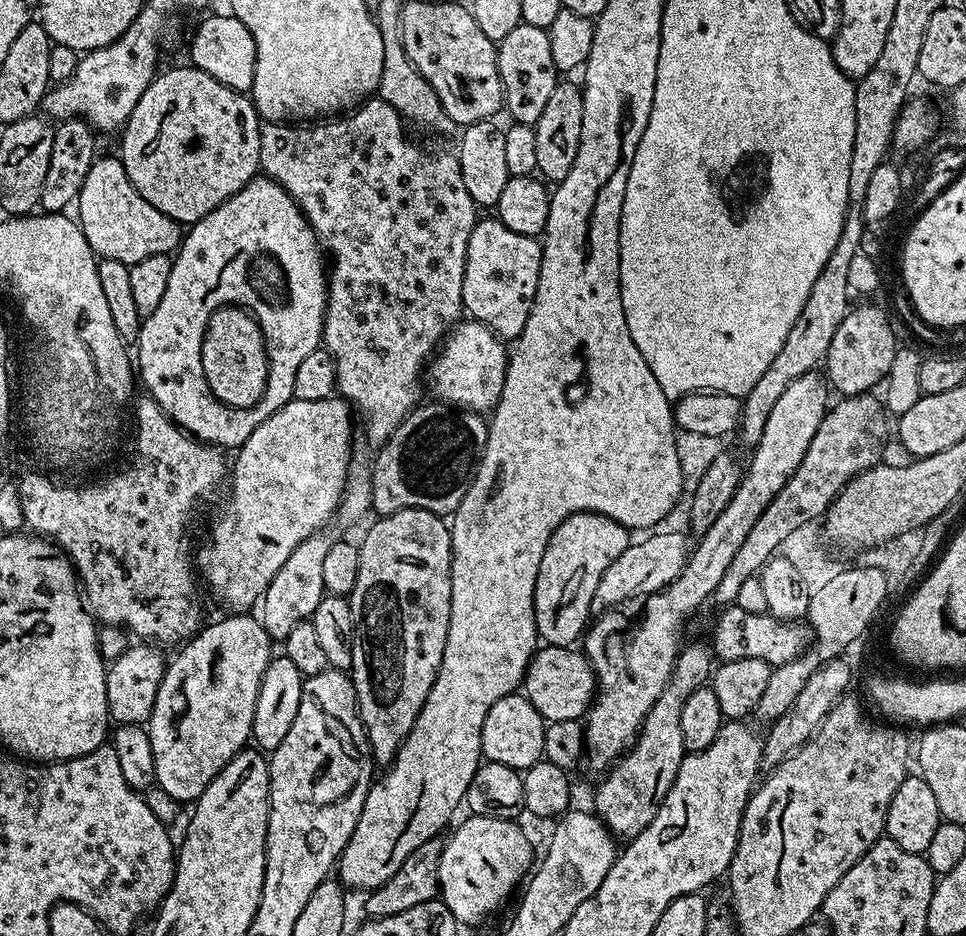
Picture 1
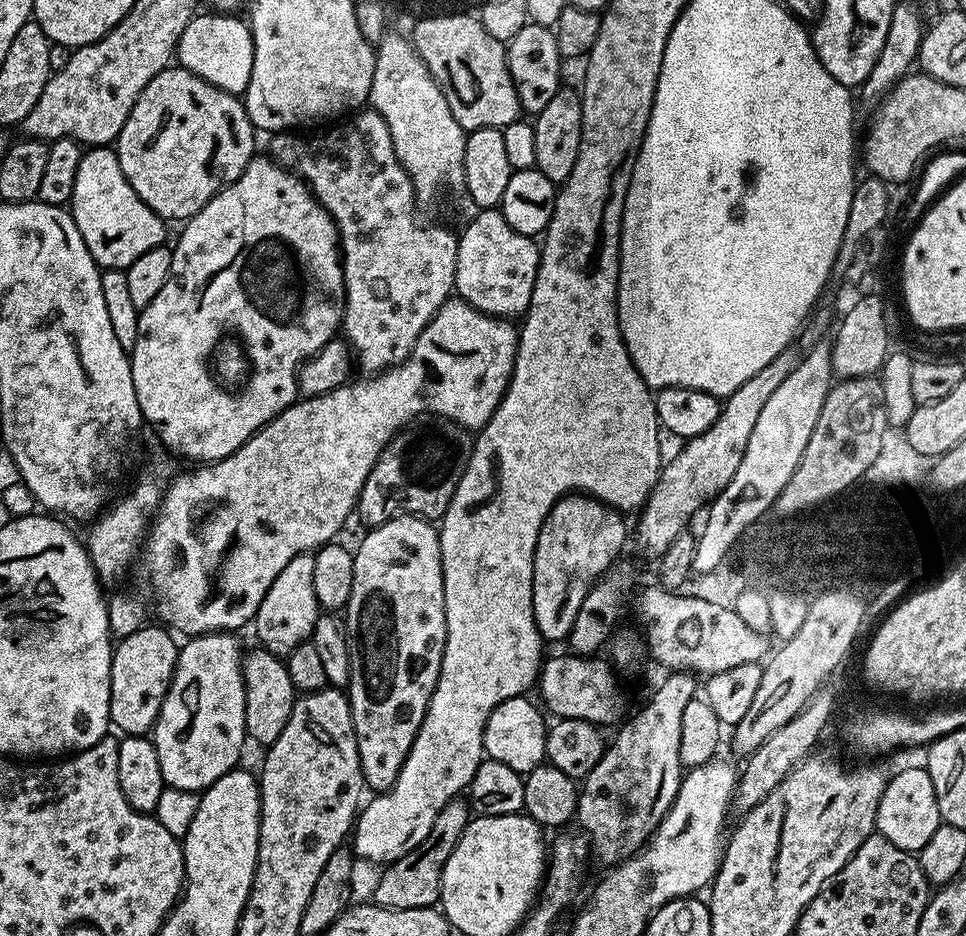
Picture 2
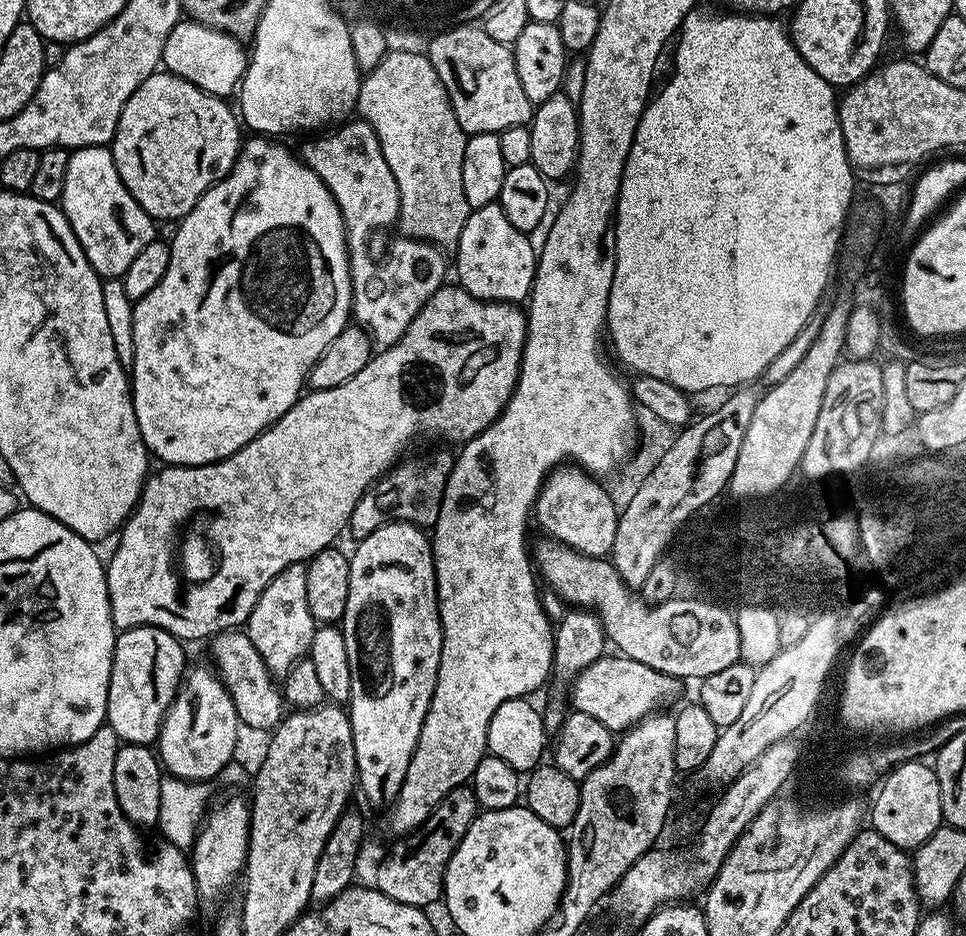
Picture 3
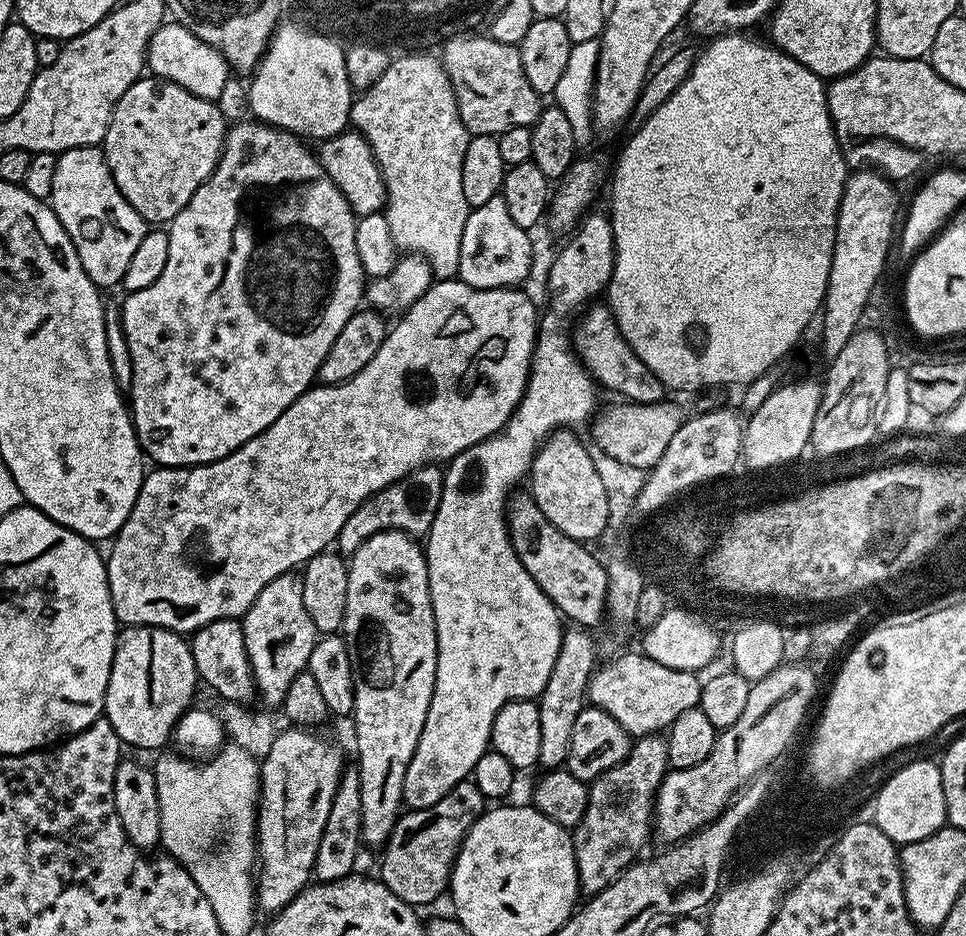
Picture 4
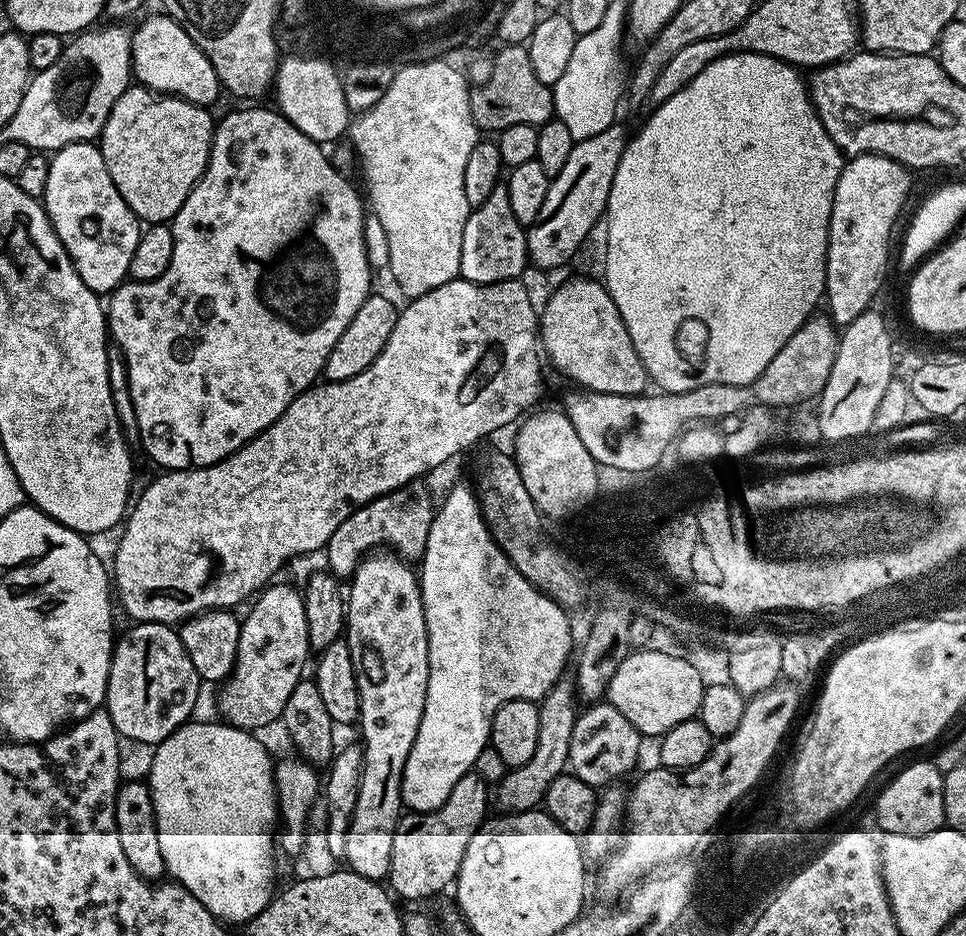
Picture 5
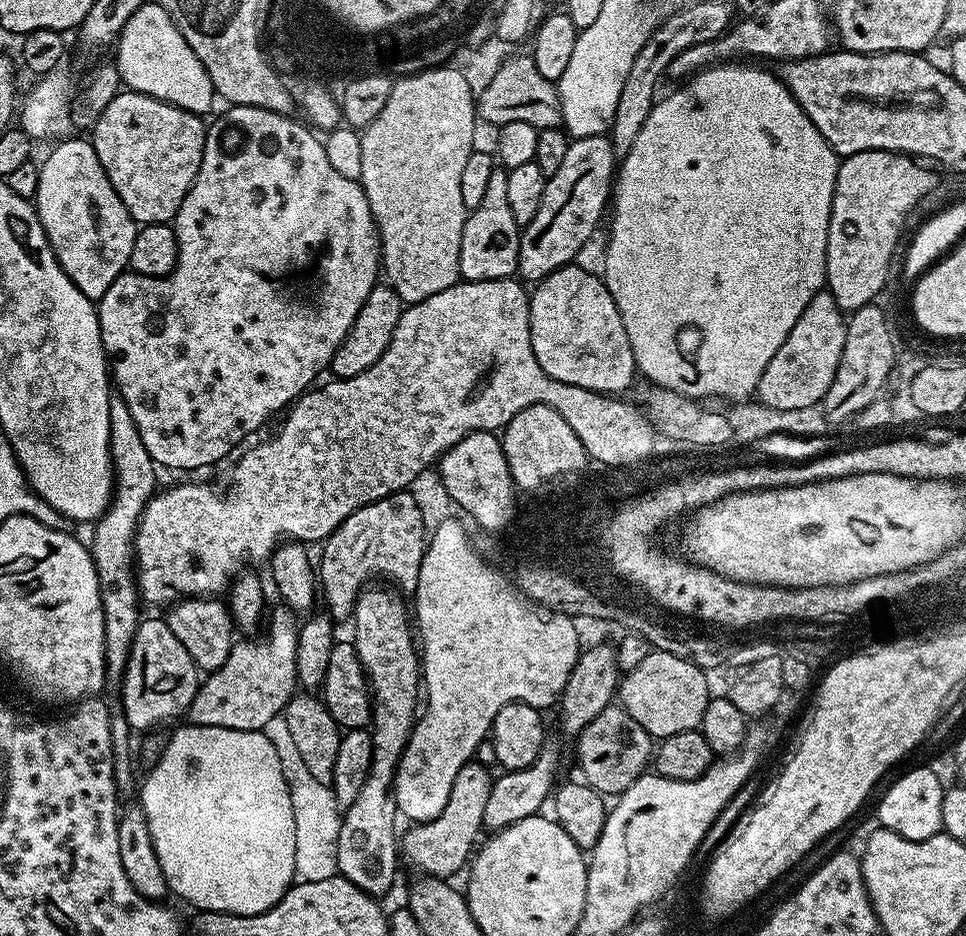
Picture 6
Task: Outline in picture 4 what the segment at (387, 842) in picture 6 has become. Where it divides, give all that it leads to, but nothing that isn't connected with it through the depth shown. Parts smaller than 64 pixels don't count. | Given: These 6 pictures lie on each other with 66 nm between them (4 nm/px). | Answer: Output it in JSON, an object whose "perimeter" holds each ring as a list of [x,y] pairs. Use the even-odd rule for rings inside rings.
{"perimeter":[[[379,532],[347,561],[346,614],[342,635],[350,658],[354,678],[354,706],[350,717],[356,723],[356,760],[362,782],[362,830],[360,839],[365,845],[383,845],[402,815],[404,783],[410,758],[418,746],[426,714],[436,685],[436,623],[430,602],[428,558],[413,537],[405,532]]]}

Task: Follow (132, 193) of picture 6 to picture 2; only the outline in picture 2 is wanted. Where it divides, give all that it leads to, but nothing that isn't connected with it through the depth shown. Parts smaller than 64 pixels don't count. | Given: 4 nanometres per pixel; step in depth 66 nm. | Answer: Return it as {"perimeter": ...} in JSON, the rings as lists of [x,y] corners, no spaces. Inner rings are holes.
{"perimeter":[[[169,66],[162,69],[153,80],[146,86],[146,90],[142,90],[142,94],[134,102],[134,106],[130,110],[130,114],[126,118],[126,122],[122,126],[120,135],[114,141],[114,151],[118,162],[122,166],[122,174],[126,174],[126,182],[134,190],[134,194],[138,194],[138,198],[142,198],[142,202],[146,202],[146,206],[150,206],[150,210],[157,212],[166,222],[172,220],[180,220],[179,222],[187,222],[192,219],[194,214],[198,214],[198,210],[202,210],[202,206],[206,206],[206,202],[210,202],[210,198],[215,192],[219,192],[230,182],[234,182],[246,170],[246,166],[253,160],[256,148],[257,133],[252,127],[250,118],[244,109],[244,101],[239,95],[222,90],[218,86],[214,86],[210,82],[206,82],[202,78],[198,78],[190,70],[179,66]]]}

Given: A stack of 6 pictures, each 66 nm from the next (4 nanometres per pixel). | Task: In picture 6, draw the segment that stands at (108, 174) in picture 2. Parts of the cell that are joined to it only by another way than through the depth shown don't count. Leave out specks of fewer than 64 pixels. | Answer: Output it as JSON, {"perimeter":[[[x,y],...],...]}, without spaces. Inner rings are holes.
{"perimeter":[[[65,138],[53,148],[56,149],[45,158],[44,164],[39,165],[34,207],[64,273],[72,279],[74,286],[78,286],[78,290],[82,290],[82,294],[86,294],[88,300],[98,302],[120,273],[129,267],[128,259],[134,250],[138,225],[126,210],[122,198],[118,198],[114,186],[110,186],[110,178],[106,178],[106,170],[102,170],[102,162],[98,162],[91,139]]]}

